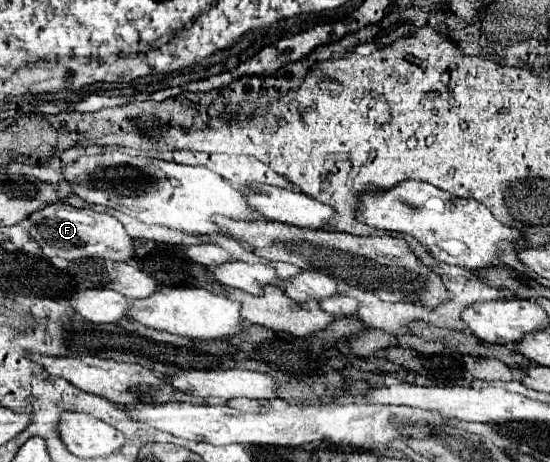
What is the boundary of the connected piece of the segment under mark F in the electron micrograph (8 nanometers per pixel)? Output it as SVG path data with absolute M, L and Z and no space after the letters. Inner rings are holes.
M50 203L48 207L32 213L22 225L28 229L30 237L40 245L46 257L60 257L66 261L76 261L84 257L126 261L134 253L134 243L124 231L122 223L108 213L78 209L66 203Z

